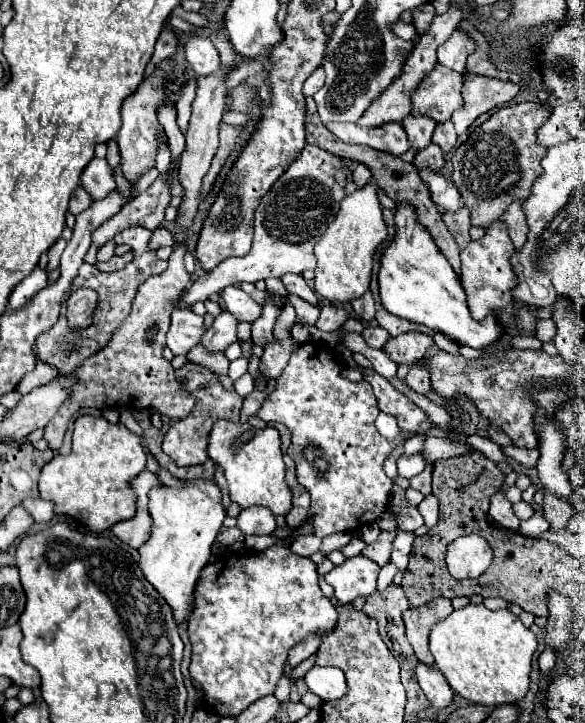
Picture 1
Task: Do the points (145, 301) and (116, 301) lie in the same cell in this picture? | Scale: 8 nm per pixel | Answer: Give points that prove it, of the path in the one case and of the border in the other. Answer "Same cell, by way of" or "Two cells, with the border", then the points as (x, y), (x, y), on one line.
Two cells, with the border (116, 329), (121, 327), (121, 324), (128, 318), (133, 300), (138, 292), (138, 287), (146, 279), (154, 275)

